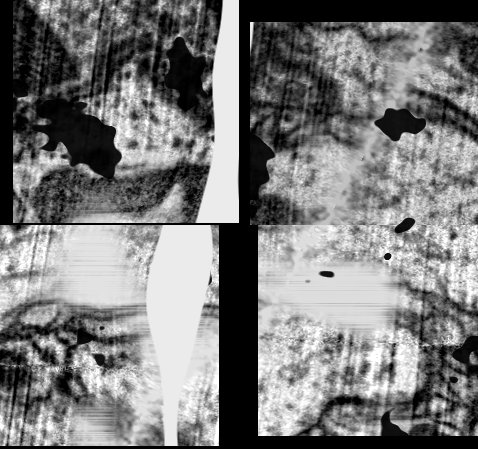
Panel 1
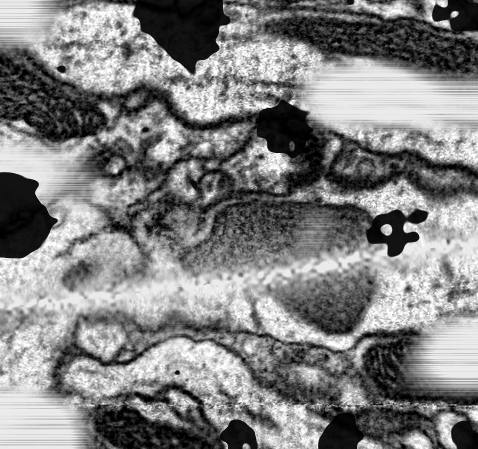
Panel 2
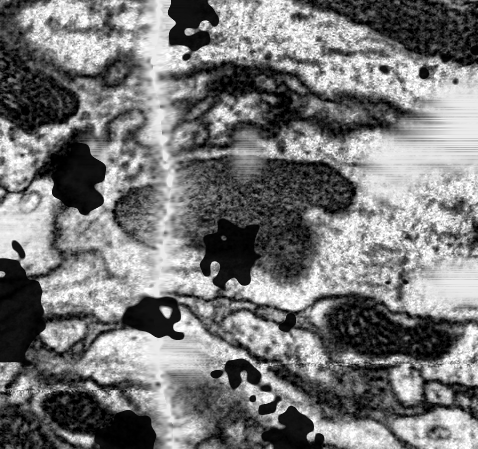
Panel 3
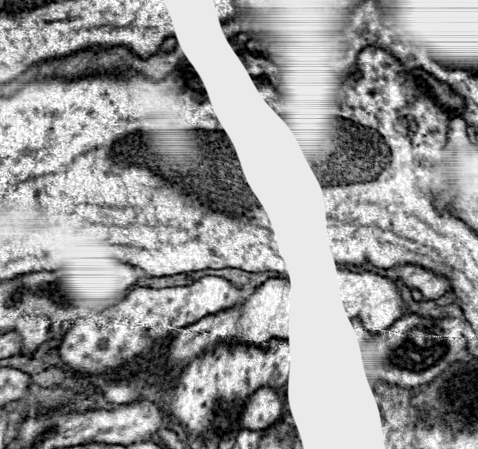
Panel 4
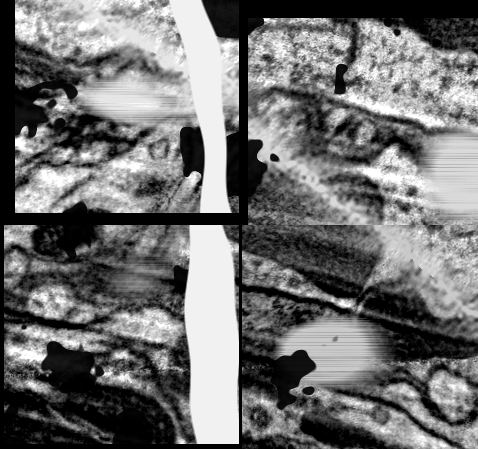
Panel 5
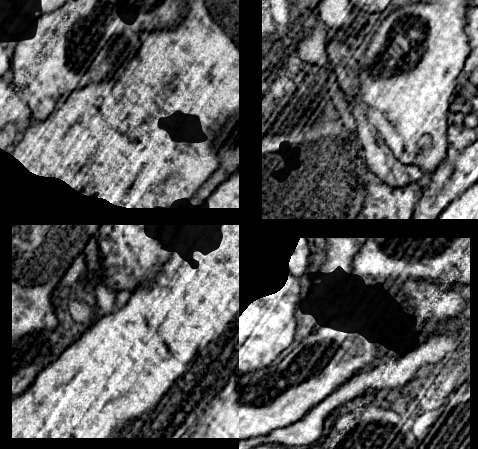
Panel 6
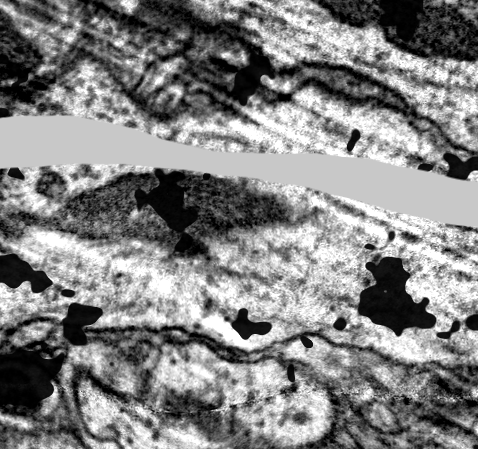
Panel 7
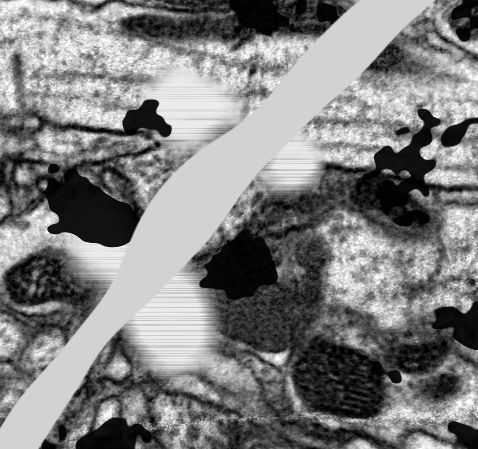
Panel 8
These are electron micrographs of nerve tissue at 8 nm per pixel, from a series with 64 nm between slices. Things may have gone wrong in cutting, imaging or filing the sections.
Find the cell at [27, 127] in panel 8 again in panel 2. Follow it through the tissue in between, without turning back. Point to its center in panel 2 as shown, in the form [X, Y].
[137, 101]

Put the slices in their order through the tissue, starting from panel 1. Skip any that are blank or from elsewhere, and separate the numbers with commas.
1, 7, 4, 3, 2, 5, 6, 8

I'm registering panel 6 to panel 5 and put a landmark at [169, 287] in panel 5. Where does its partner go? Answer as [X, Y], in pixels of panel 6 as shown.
[303, 86]

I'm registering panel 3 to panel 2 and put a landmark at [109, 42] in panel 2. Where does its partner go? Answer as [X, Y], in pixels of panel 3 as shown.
[84, 26]

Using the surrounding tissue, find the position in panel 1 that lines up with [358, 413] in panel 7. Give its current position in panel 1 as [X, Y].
[451, 366]

